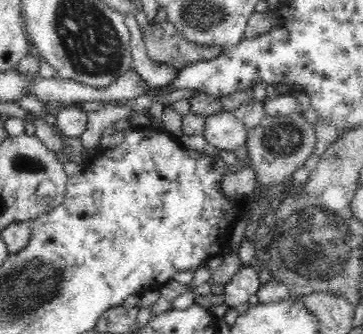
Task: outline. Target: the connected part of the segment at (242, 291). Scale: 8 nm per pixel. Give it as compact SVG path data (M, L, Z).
M258 264L252 267L242 266L226 284L227 290L223 293L224 304L229 309L235 309L240 304L247 303L250 295L258 294L261 287L258 271Z

